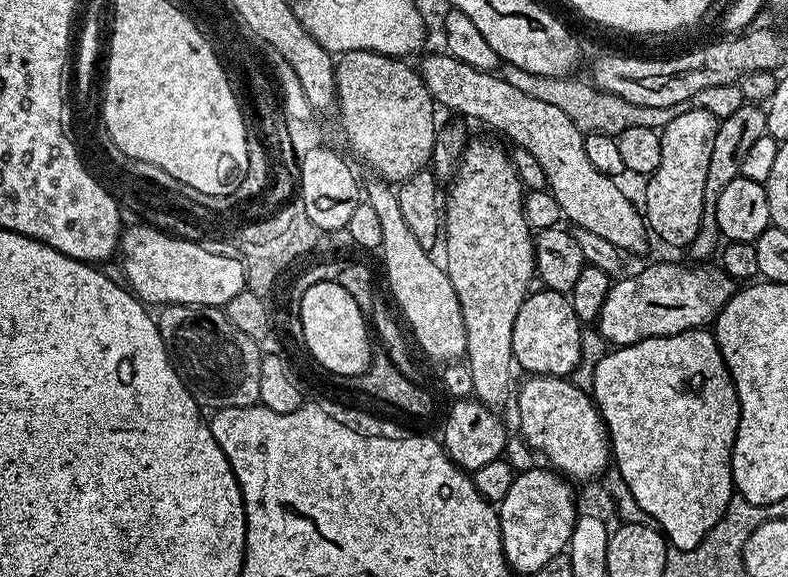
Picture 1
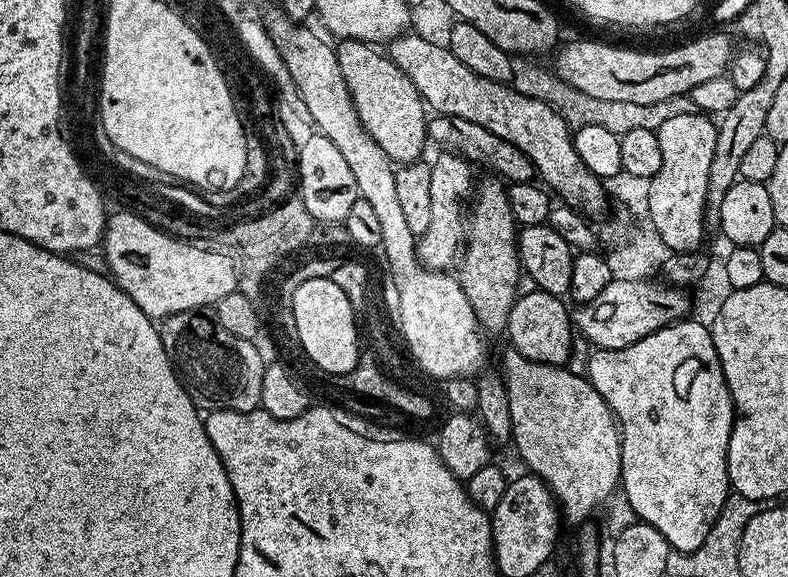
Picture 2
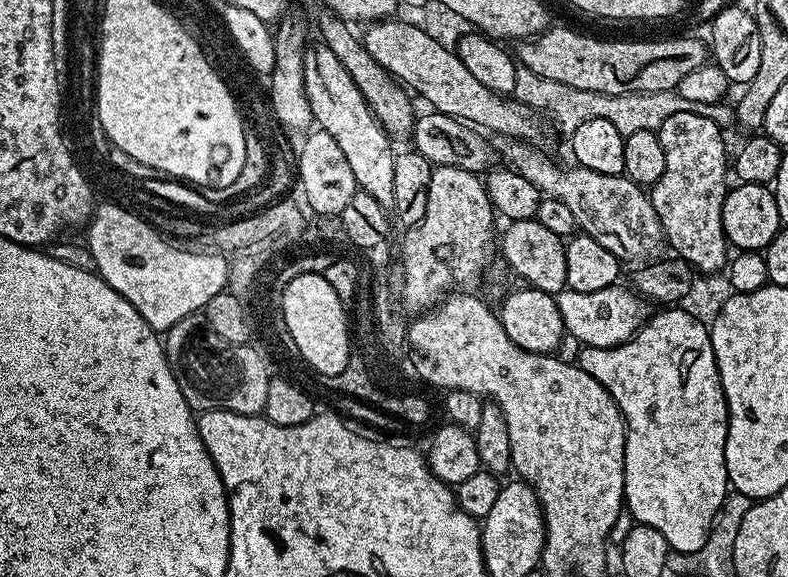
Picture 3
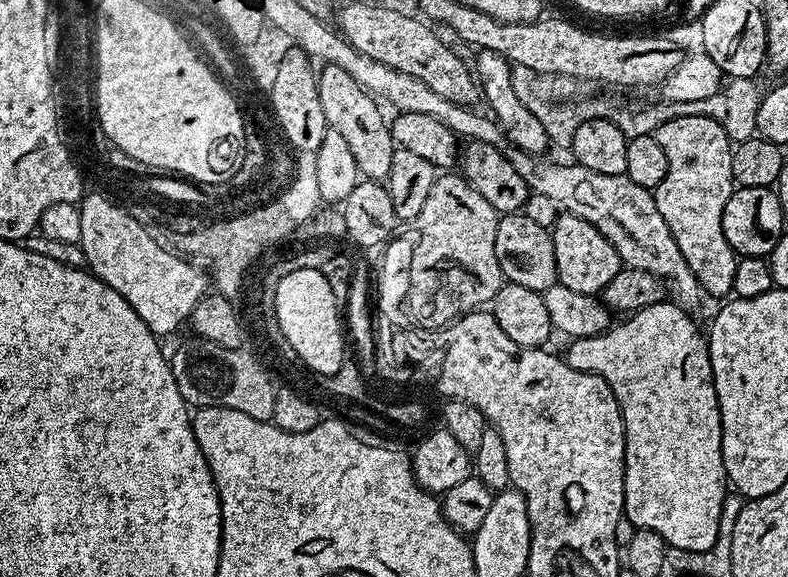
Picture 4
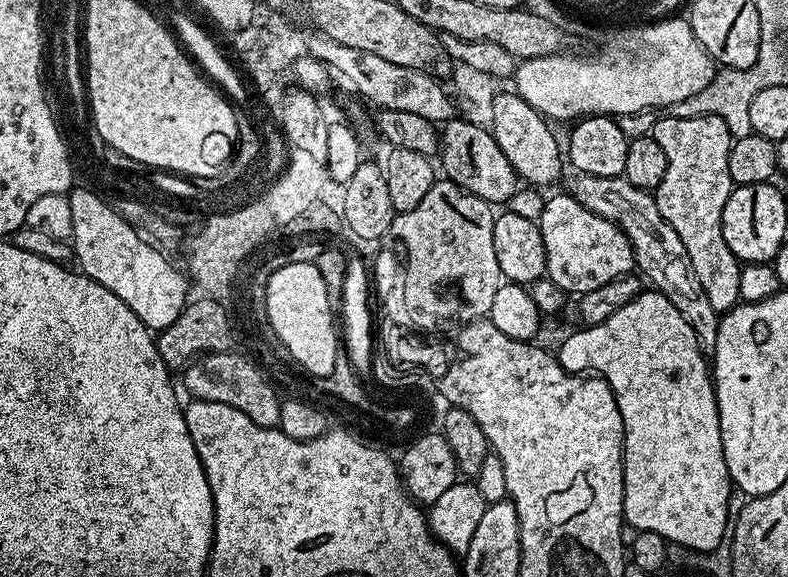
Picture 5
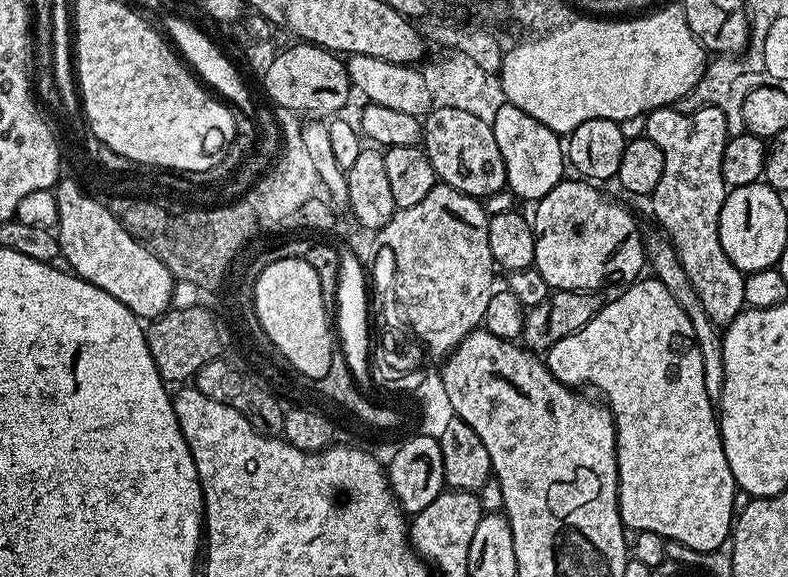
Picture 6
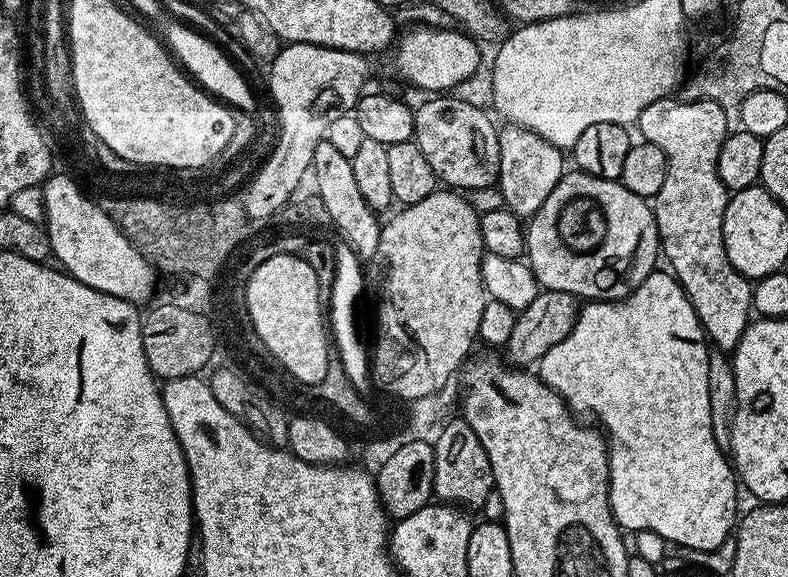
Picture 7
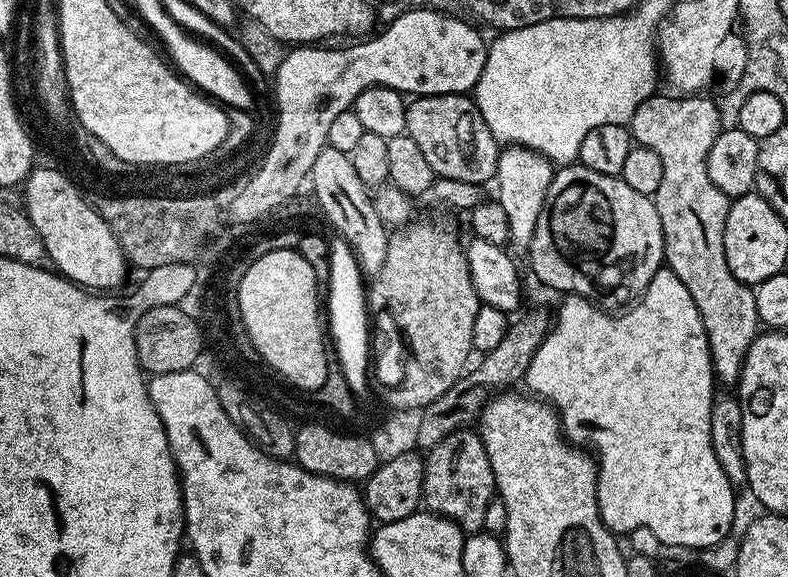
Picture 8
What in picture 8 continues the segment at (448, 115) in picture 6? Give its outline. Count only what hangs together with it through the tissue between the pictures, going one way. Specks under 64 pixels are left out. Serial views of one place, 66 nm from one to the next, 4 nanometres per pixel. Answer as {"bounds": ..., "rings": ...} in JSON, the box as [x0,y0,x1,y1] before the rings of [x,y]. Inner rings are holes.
{"bounds":[406,93,502,186],"rings":[[[446,93],[415,97],[406,110],[406,126],[406,134],[418,142],[418,150],[422,150],[437,176],[458,178],[458,182],[474,182],[481,186],[495,177],[502,148],[494,134],[490,134],[490,126],[486,126],[471,95]]]}

